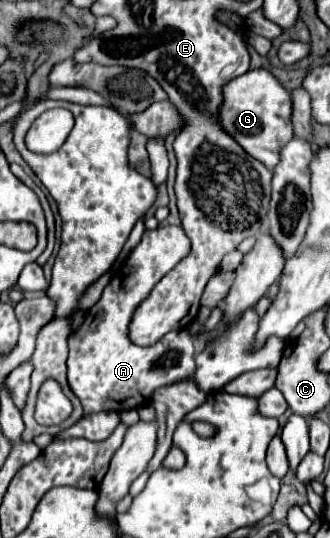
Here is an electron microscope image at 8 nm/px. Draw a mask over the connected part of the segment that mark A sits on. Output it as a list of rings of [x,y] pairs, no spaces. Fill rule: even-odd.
[[[165,225],[145,231],[141,243],[131,251],[123,267],[111,277],[97,305],[85,313],[85,321],[69,337],[67,381],[83,405],[83,415],[135,409],[147,403],[155,389],[193,375],[195,347],[189,331],[169,331],[169,335],[161,337],[157,345],[151,347],[133,345],[127,337],[129,321],[137,305],[189,251],[191,241],[183,227]]]

